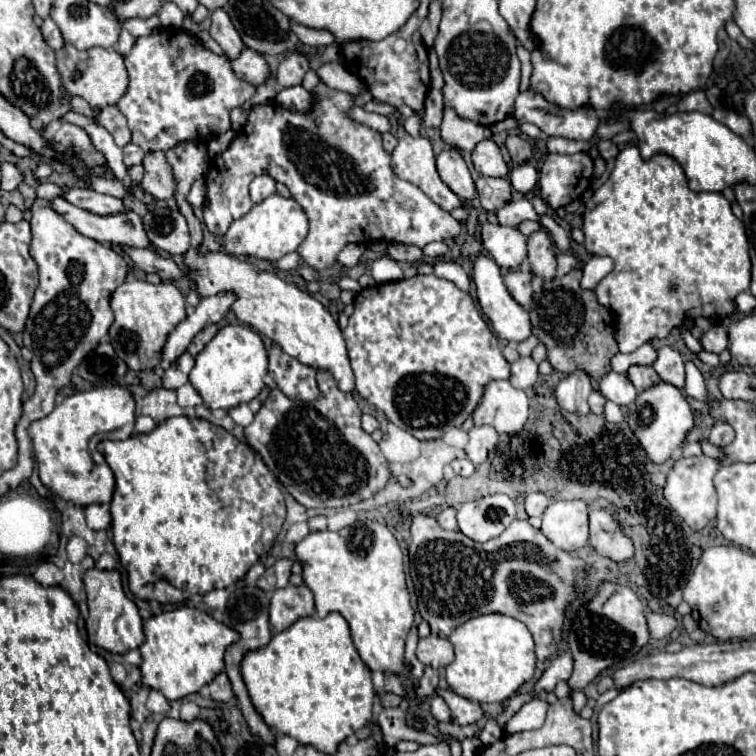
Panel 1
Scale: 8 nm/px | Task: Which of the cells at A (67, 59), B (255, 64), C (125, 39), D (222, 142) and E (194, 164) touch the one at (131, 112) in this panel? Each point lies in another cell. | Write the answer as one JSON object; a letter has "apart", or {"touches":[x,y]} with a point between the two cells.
{"A":{"touches":[127,80]},"B":{"touches":[239,77]},"C":{"touches":[132,48]},"D":{"touches":[218,135]},"E":{"touches":[185,141]}}

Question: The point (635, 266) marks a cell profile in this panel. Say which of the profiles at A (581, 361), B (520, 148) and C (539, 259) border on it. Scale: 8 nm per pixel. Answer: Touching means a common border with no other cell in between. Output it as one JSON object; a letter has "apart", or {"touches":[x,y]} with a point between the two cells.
{"A":{"touches":[613,318]},"B":"apart","C":"apart"}

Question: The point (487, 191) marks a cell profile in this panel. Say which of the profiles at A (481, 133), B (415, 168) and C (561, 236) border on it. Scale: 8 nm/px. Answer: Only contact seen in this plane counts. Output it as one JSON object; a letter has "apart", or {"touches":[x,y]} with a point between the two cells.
{"A":"apart","B":"apart","C":"apart"}

